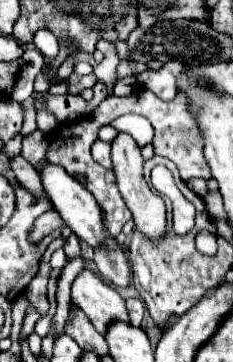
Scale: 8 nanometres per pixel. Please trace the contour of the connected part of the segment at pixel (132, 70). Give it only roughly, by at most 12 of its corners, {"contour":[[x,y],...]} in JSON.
{"contour":[[147,63],[128,64],[117,67],[118,79],[137,76],[148,68]]}

